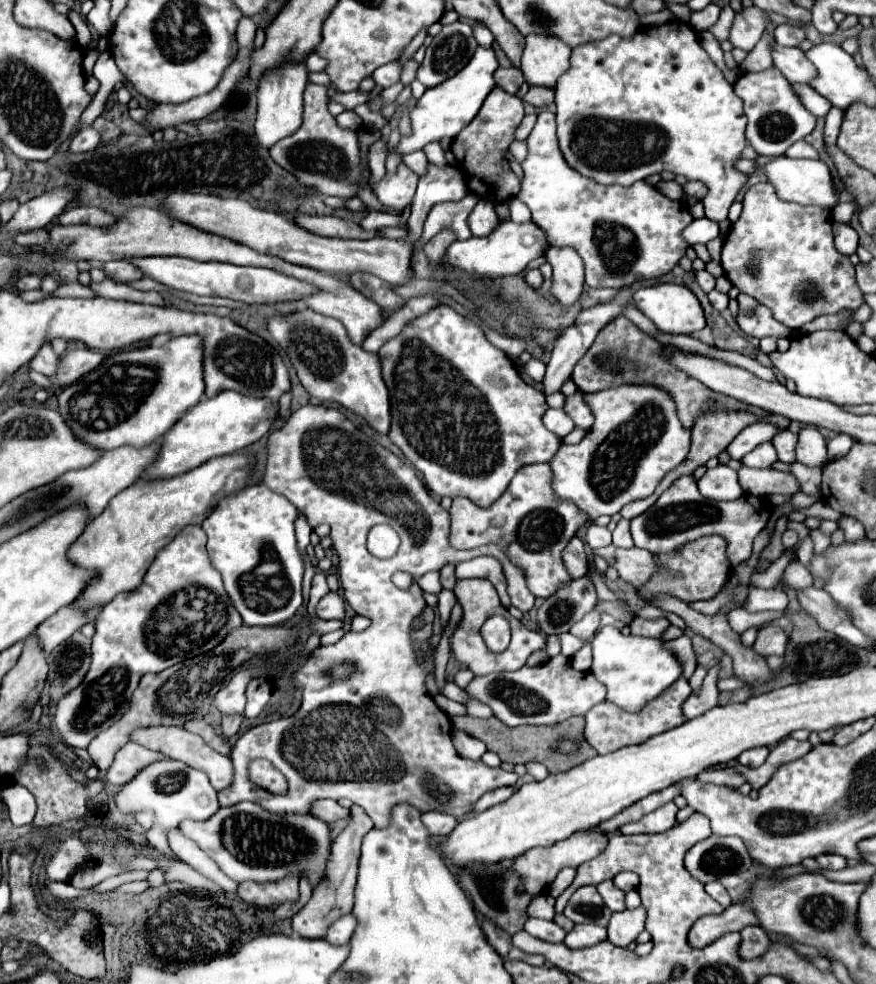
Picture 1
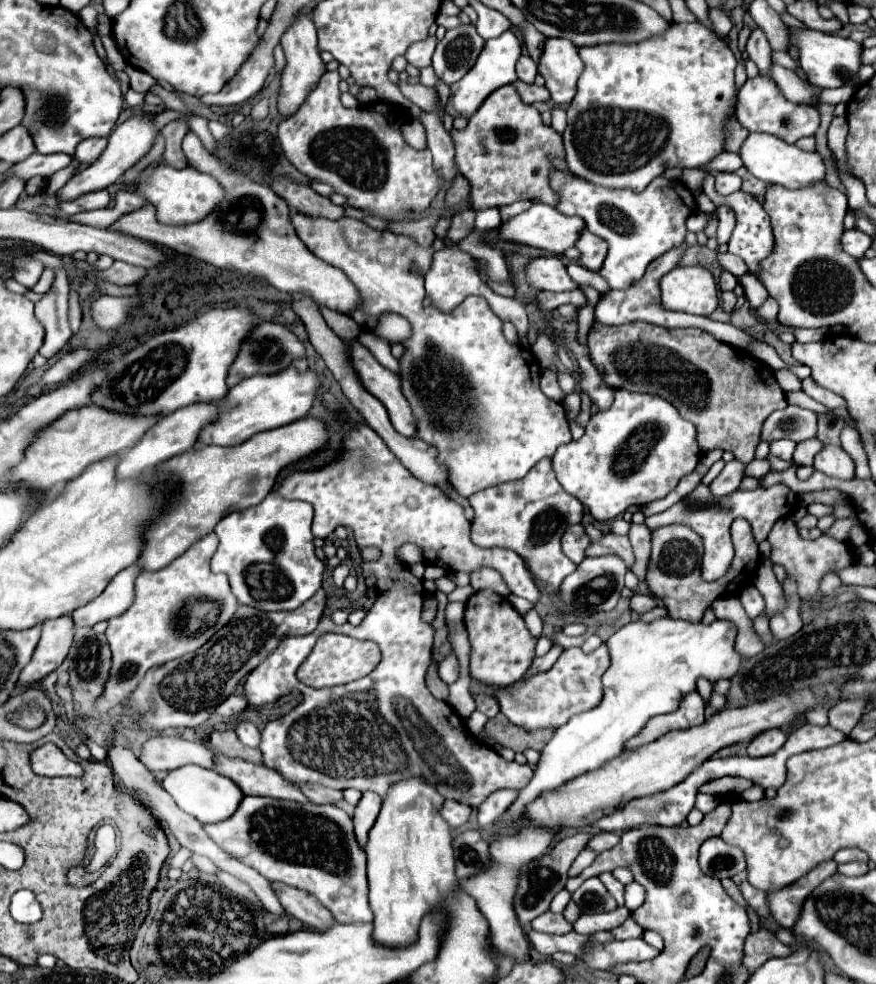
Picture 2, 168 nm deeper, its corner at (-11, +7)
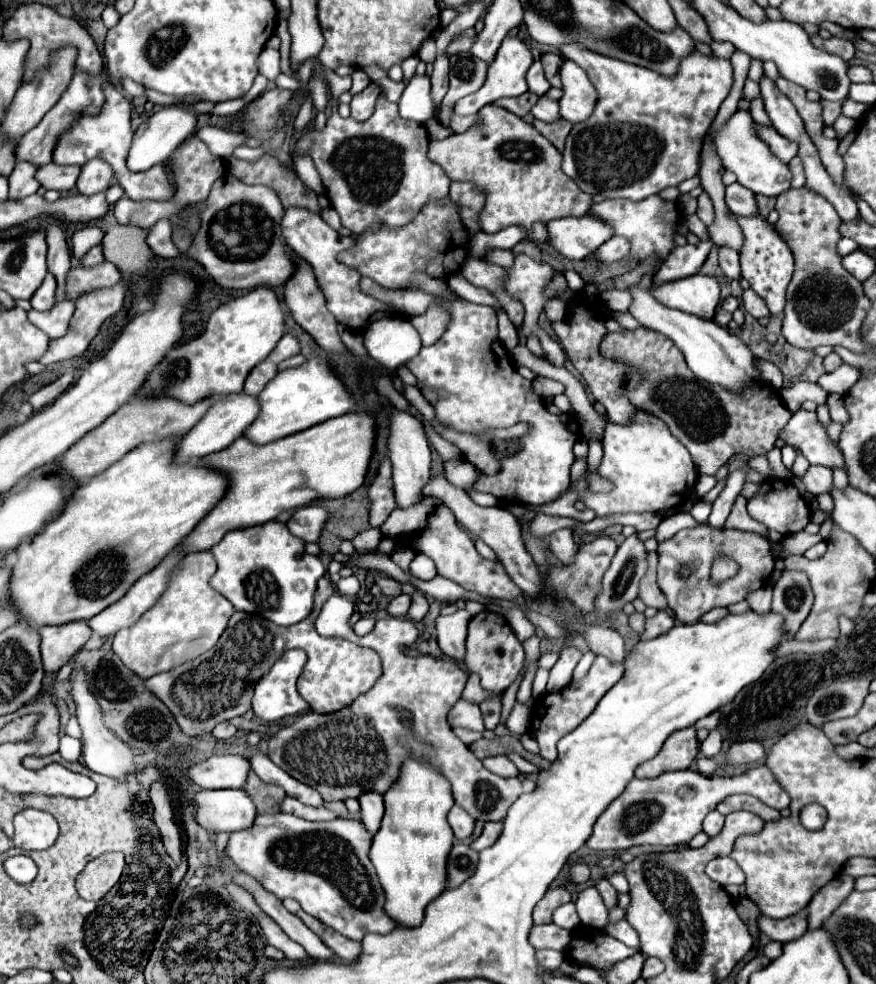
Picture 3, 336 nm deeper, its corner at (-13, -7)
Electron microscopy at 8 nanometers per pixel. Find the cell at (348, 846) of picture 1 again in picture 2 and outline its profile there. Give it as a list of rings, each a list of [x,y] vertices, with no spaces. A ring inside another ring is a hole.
[[[365,792],[363,798],[359,800],[359,804],[355,806],[353,826],[355,826],[357,844],[361,848],[365,848],[365,844],[367,844],[367,832],[375,824],[375,818],[379,816],[379,810],[381,810],[381,798],[377,798],[377,794],[373,794],[373,792]]]

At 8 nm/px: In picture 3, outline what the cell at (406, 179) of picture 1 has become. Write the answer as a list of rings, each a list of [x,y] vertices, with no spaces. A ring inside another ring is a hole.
[[[379,96],[373,116],[365,122],[341,118],[333,110],[323,132],[313,128],[303,132],[295,156],[301,152],[311,154],[325,194],[341,216],[341,224],[357,236],[367,228],[409,224],[427,200],[449,194],[451,180],[439,164],[429,160],[427,150],[425,124],[401,118],[397,104]]]

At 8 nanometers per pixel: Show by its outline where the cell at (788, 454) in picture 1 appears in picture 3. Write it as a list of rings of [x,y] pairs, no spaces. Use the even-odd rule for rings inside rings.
[[[811,466],[801,480],[803,480],[805,488],[807,488],[811,494],[815,494],[815,496],[833,490],[833,474],[831,474],[829,468]]]

